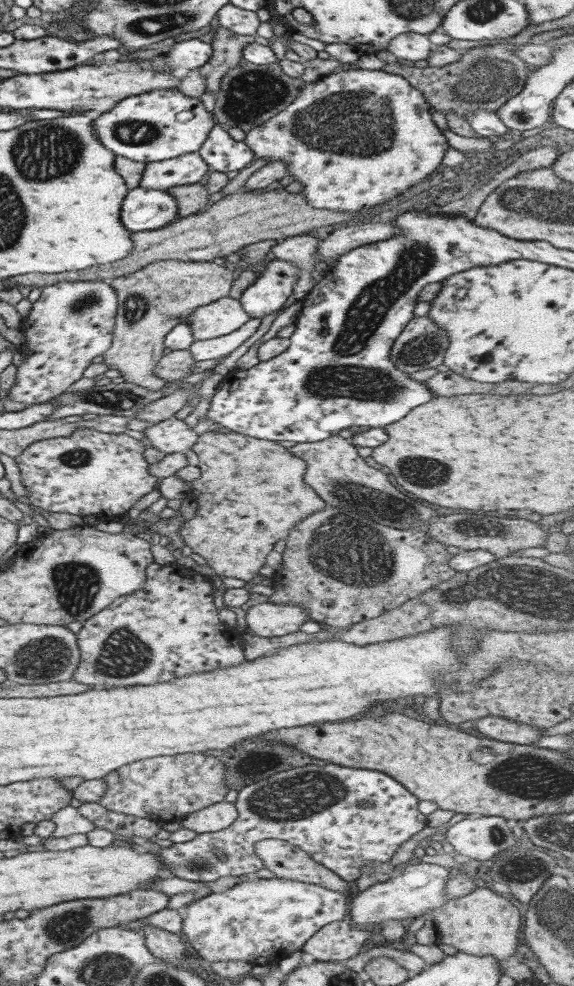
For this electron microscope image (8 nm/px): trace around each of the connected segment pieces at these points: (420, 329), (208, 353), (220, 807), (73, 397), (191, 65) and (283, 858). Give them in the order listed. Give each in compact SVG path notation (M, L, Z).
M431 317L411 318L391 346L393 365L405 373L419 368L435 368L442 362L445 348L449 344L447 333L437 327Z
M250 318L243 326L239 326L237 330L233 330L225 336L191 342L188 350L195 361L223 357L233 352L244 340L247 340L257 330L259 322L260 319L258 318Z
M223 800L185 815L179 820L179 824L185 829L201 834L227 828L235 817L237 810L233 803Z
M121 382L121 383L108 383L103 386L92 387L86 391L77 391L75 394L71 392L63 392L55 398L51 398L50 404L56 406L55 411L49 416L45 416L45 420L62 420L65 416L81 416L82 414L96 414L96 415L117 415L124 416L128 419L135 417L137 412L141 411L143 407L158 398L161 398L159 390L153 391L137 384Z
M190 38L169 46L169 50L163 51L165 64L160 67L151 63L149 67L153 67L155 71L172 71L176 68L185 68L193 70L207 62L207 58L211 56L211 45L202 42L198 38Z
M263 839L257 841L255 854L263 862L263 868L273 872L277 878L316 884L340 894L350 894L352 884L343 882L329 869L313 861L305 851L282 840Z

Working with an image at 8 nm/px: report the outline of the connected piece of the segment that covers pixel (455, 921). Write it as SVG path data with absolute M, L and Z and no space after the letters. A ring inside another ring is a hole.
M476 888L461 898L449 899L443 906L429 913L435 926L435 944L447 944L463 954L473 956L493 956L501 963L513 955L517 948L517 932L521 926L521 916L509 900L497 896L487 888Z

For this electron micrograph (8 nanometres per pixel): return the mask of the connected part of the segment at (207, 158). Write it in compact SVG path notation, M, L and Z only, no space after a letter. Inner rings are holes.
M215 122L208 132L203 145L197 150L198 156L214 172L236 173L250 165L255 156L243 142L235 142L226 133L226 128Z

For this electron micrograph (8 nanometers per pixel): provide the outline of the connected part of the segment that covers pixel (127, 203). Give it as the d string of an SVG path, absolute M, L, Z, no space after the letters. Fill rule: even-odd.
M133 188L121 204L119 219L129 232L155 230L177 220L177 204L165 191Z

